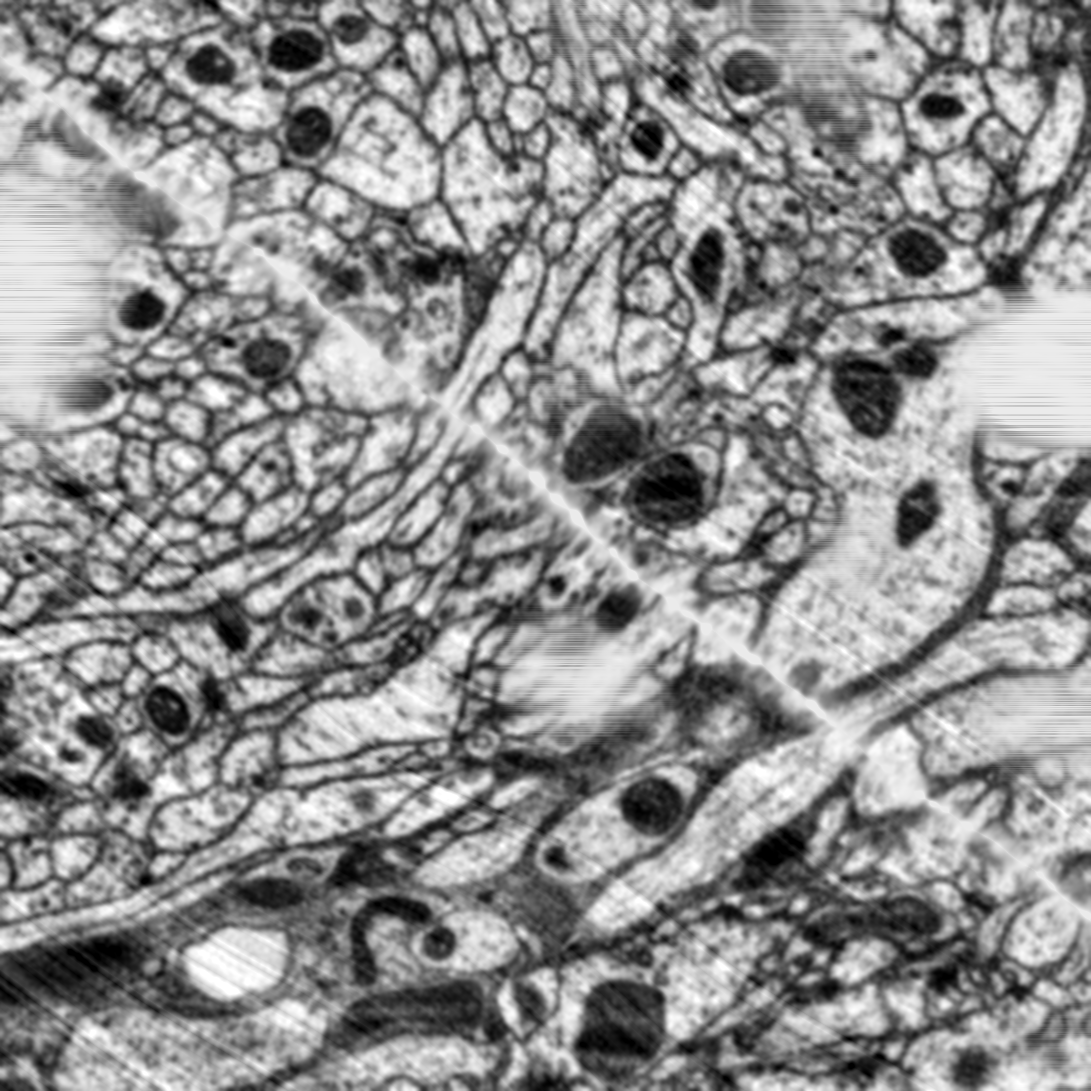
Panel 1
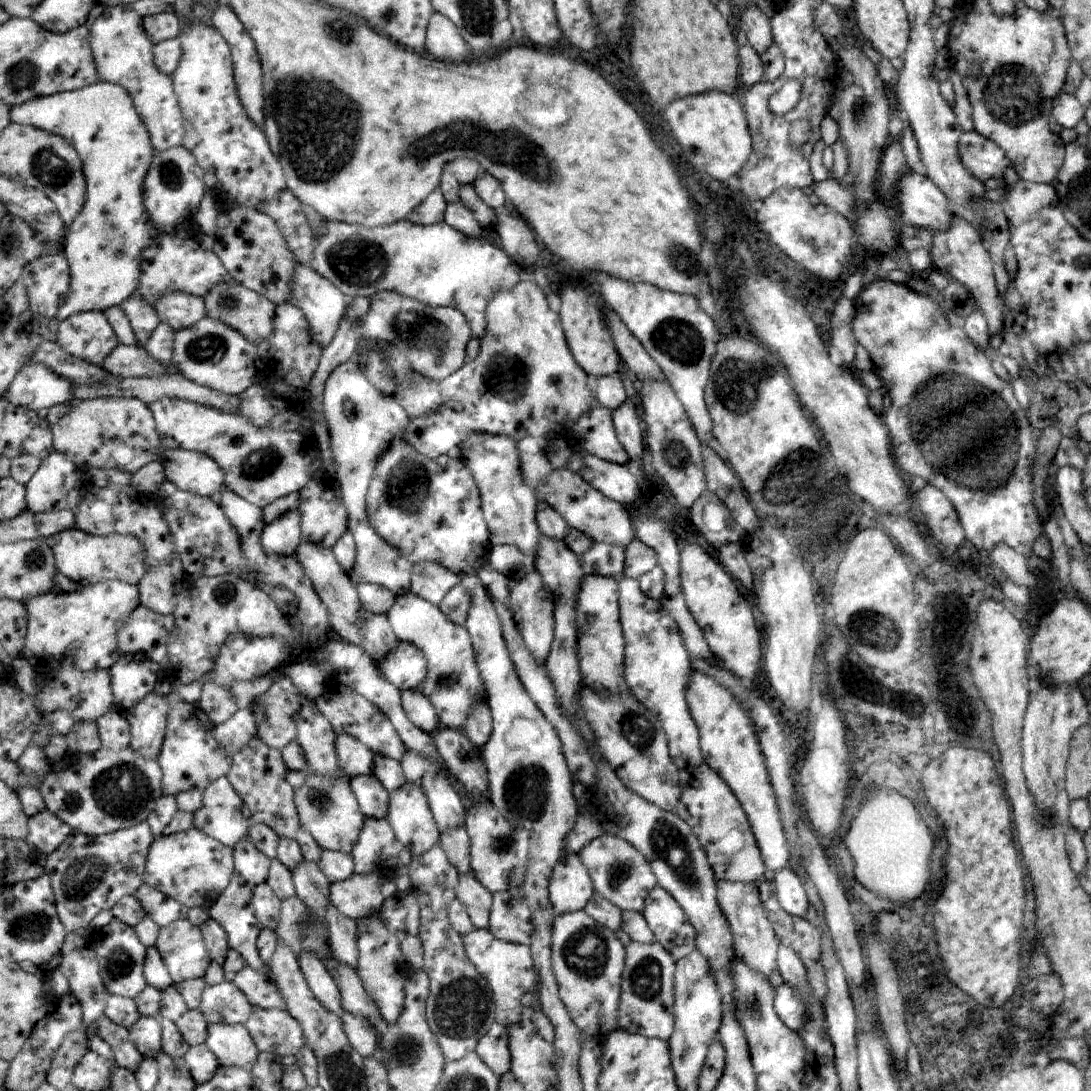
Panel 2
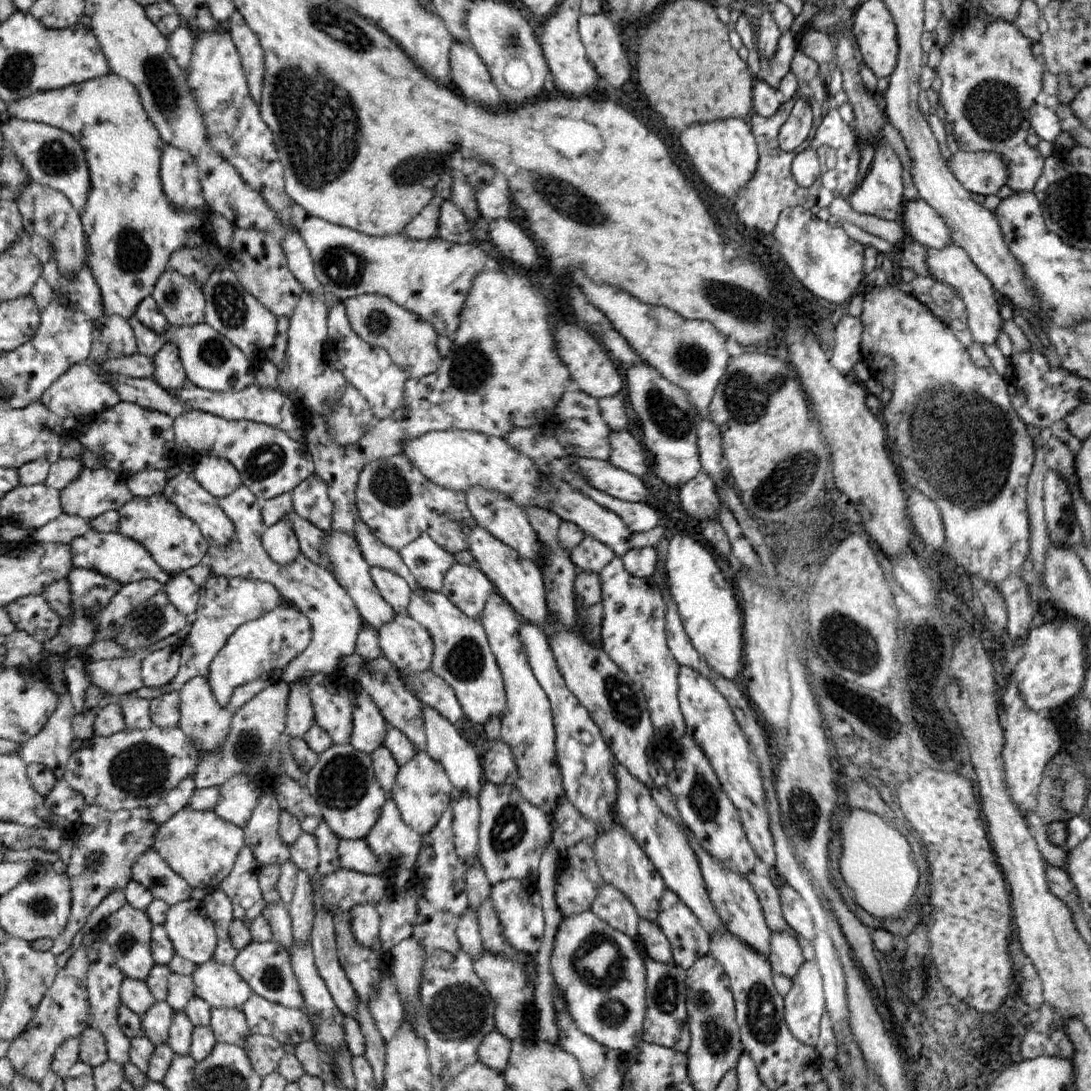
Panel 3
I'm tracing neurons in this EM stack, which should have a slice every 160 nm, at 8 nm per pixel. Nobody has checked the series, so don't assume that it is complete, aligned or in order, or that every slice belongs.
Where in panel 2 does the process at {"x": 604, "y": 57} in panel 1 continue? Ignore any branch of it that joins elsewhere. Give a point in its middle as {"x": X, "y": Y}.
{"x": 38, "y": 388}

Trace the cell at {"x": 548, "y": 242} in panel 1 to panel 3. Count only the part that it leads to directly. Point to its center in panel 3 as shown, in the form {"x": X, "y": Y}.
{"x": 219, "y": 478}

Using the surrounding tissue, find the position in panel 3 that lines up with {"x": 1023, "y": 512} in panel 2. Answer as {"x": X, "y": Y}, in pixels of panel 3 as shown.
{"x": 1001, "y": 527}

